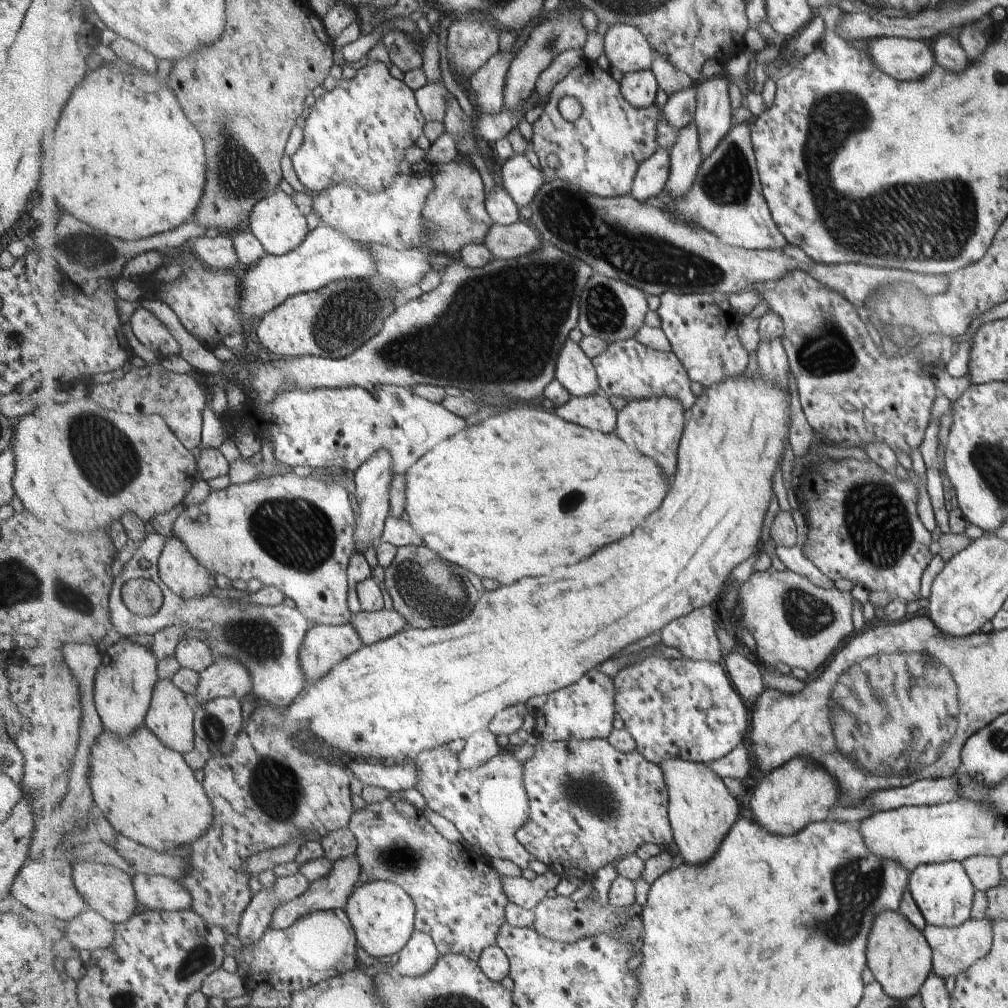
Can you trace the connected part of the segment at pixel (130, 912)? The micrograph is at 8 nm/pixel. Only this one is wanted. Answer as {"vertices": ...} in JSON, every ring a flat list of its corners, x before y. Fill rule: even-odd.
{"vertices":[[84,859,75,860,73,877,77,890,81,892,89,907,113,923,125,923,142,910,137,899,134,878,127,872,119,870,117,866,105,863,87,864]]}

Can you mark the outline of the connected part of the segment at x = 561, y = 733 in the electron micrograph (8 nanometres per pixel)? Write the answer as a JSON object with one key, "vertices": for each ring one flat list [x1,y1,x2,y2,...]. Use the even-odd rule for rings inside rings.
{"vertices":[[595,668,571,686,549,694,548,701,533,712,537,718,536,736,540,739,549,742,609,739,617,717,613,677]]}

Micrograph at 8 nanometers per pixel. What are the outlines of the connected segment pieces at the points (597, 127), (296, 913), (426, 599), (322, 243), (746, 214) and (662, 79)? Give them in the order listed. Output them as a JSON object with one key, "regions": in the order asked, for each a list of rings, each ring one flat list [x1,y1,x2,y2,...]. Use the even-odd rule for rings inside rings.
{"regions":[[[585,57,581,66,555,86,542,115,532,124,532,144,546,180,549,184,554,179,563,180,573,188,601,198,631,195,639,166,659,149,659,108,657,105,635,108,623,98,620,82,609,70],[565,96,573,96,583,104,583,114,575,122,567,122,559,112,561,98]],[[355,854,337,860,334,862,333,870,329,876,311,883,309,889,301,896,297,896,295,900,281,904,273,914,270,927,273,930,288,930,295,925,295,922,299,921,299,918,305,917,313,911,346,910,351,894,359,885,359,878,361,878,361,866,359,866,359,858]],[[409,545,398,548,393,564,386,569,383,586,389,590,395,609,412,627,445,627,462,621,479,600,479,592,467,576,461,566,443,560,426,545]],[[320,225,310,232,305,241,290,254,282,256,266,255,253,270,244,274,239,300,241,324,247,330,255,327,271,310,286,302,289,298,303,293,320,290,347,278,373,278,379,273,379,266,373,258,367,243,360,242,335,230,333,226]],[[748,122,735,125,721,146,702,162,695,186,685,196,671,196,663,189,659,196,675,218,697,224,721,238,722,242,746,250,785,250,788,241,771,214,758,170,757,157]],[[654,52,652,70,658,78,660,88,668,96,675,94,675,92,681,92,681,90,689,90,696,84,689,74,677,70,671,64,671,60,667,60,661,52]]]}

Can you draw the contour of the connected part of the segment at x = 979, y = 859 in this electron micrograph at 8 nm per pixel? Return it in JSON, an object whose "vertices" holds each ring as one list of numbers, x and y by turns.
{"vertices":[[971,856,960,861,963,872,967,874,974,890,986,892,989,888,999,885,999,860,995,856]]}

